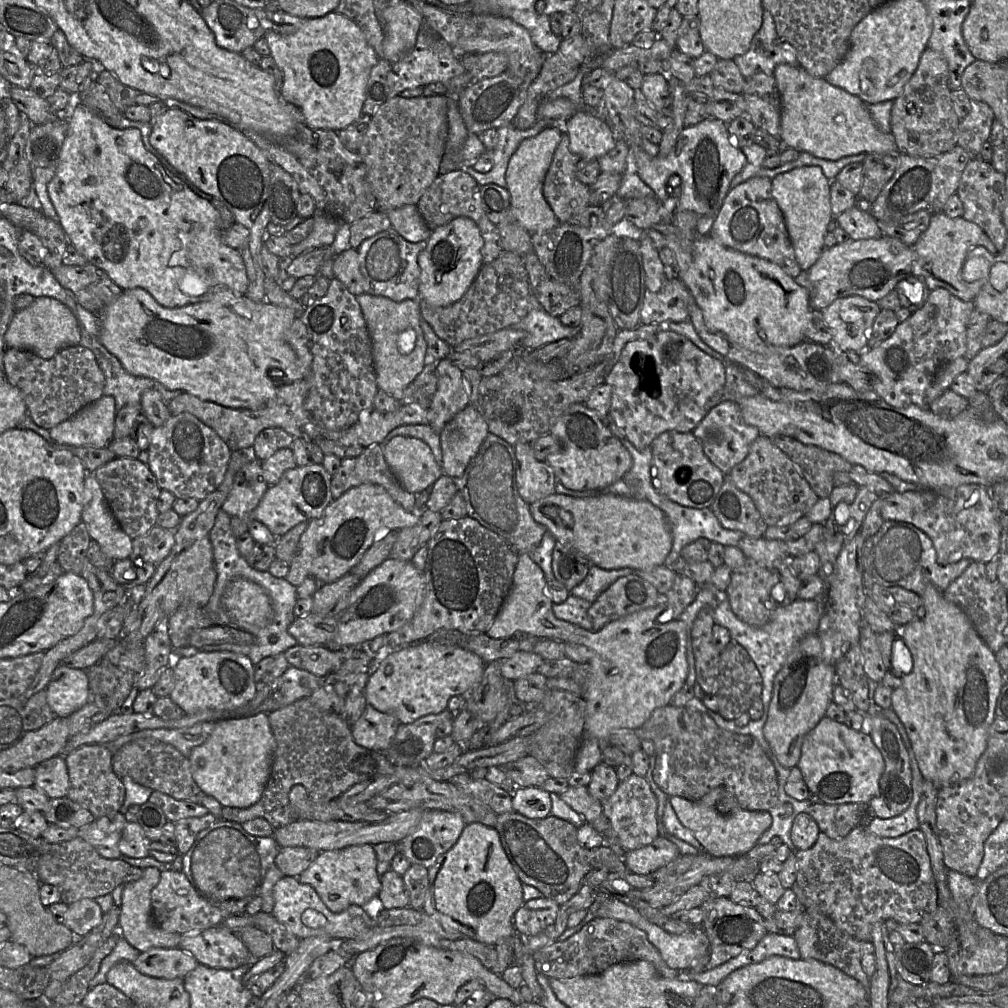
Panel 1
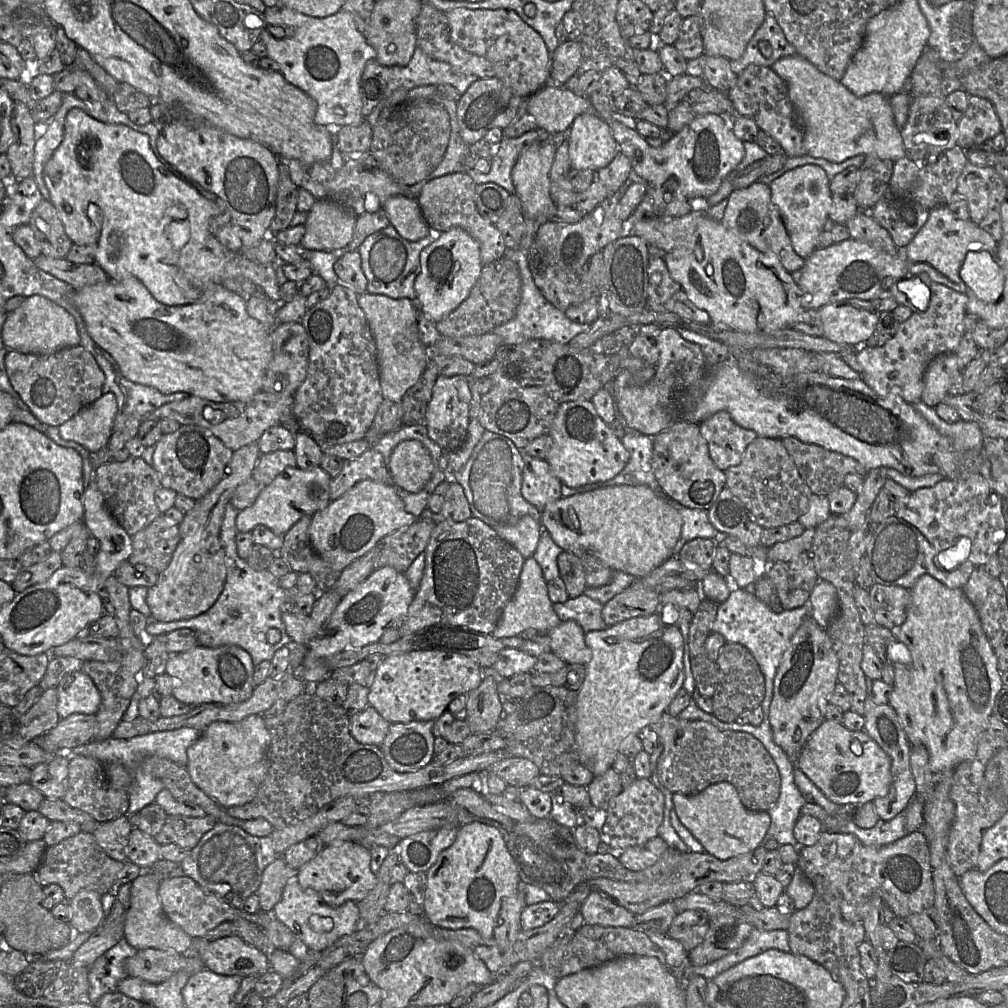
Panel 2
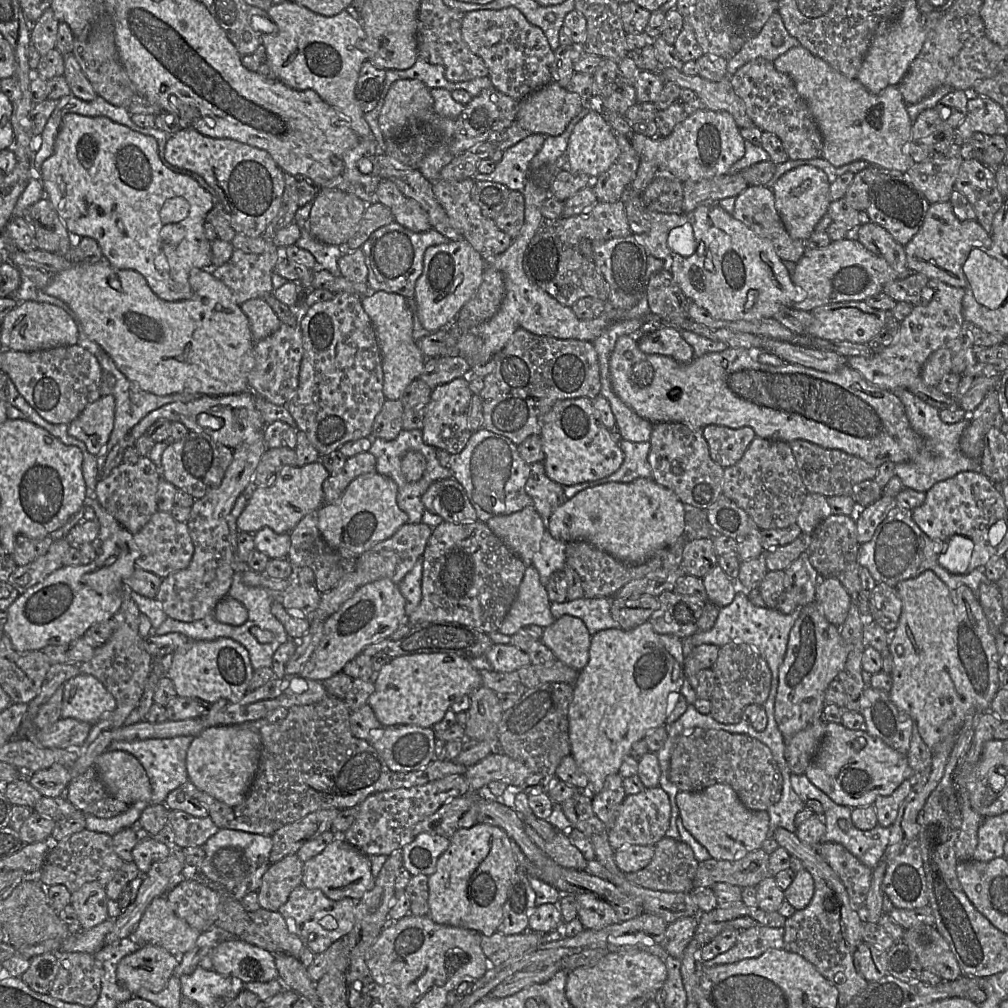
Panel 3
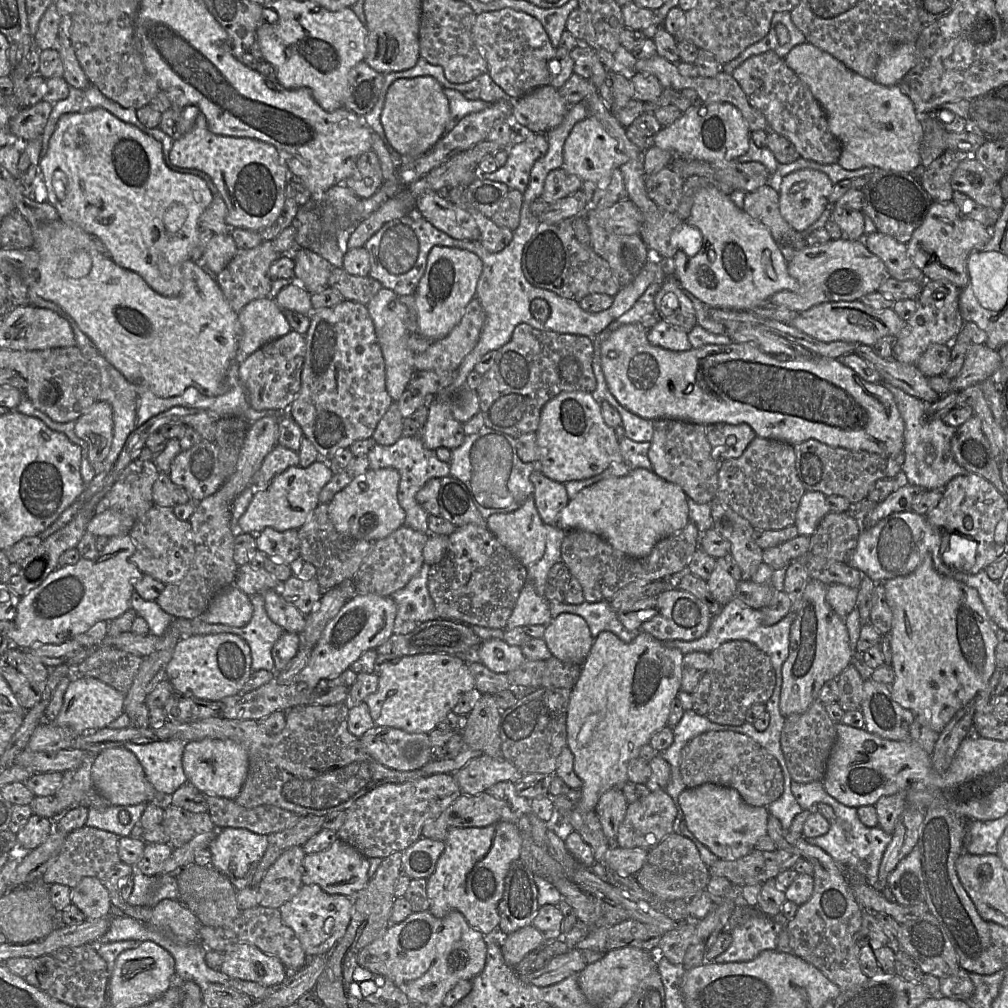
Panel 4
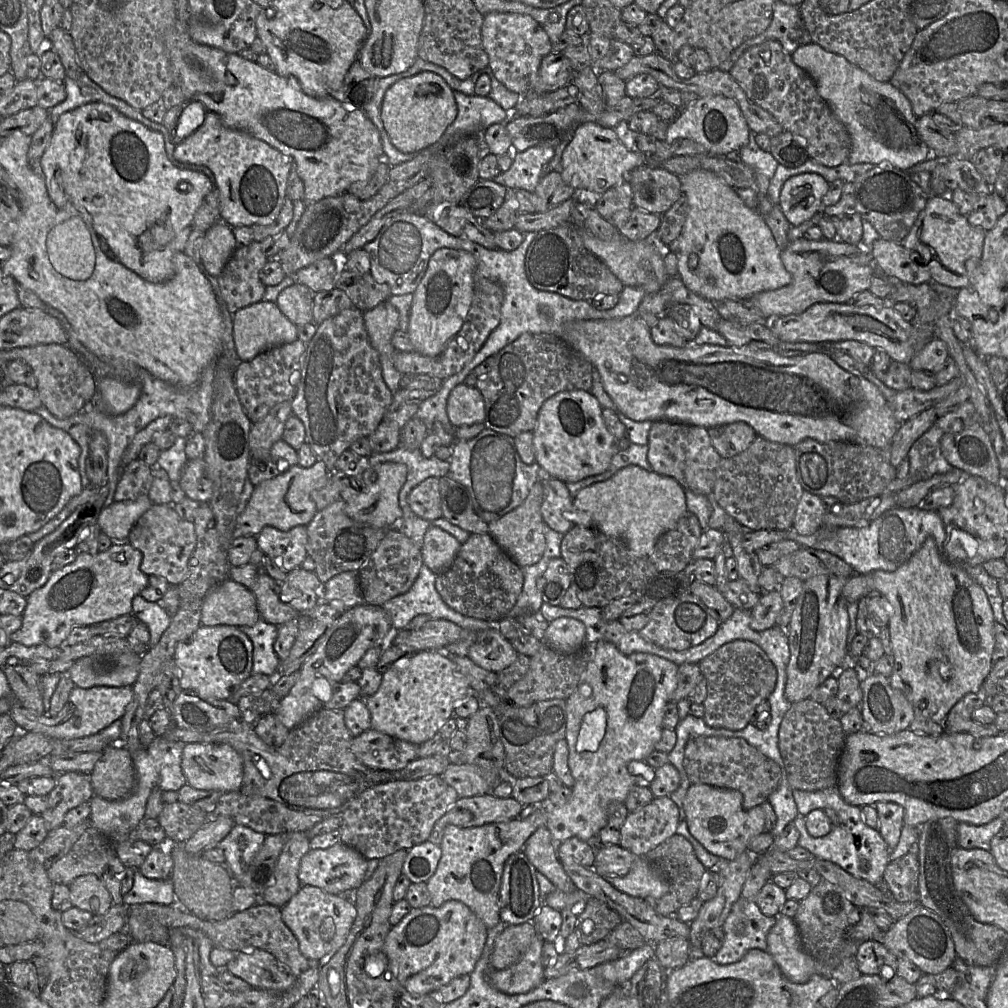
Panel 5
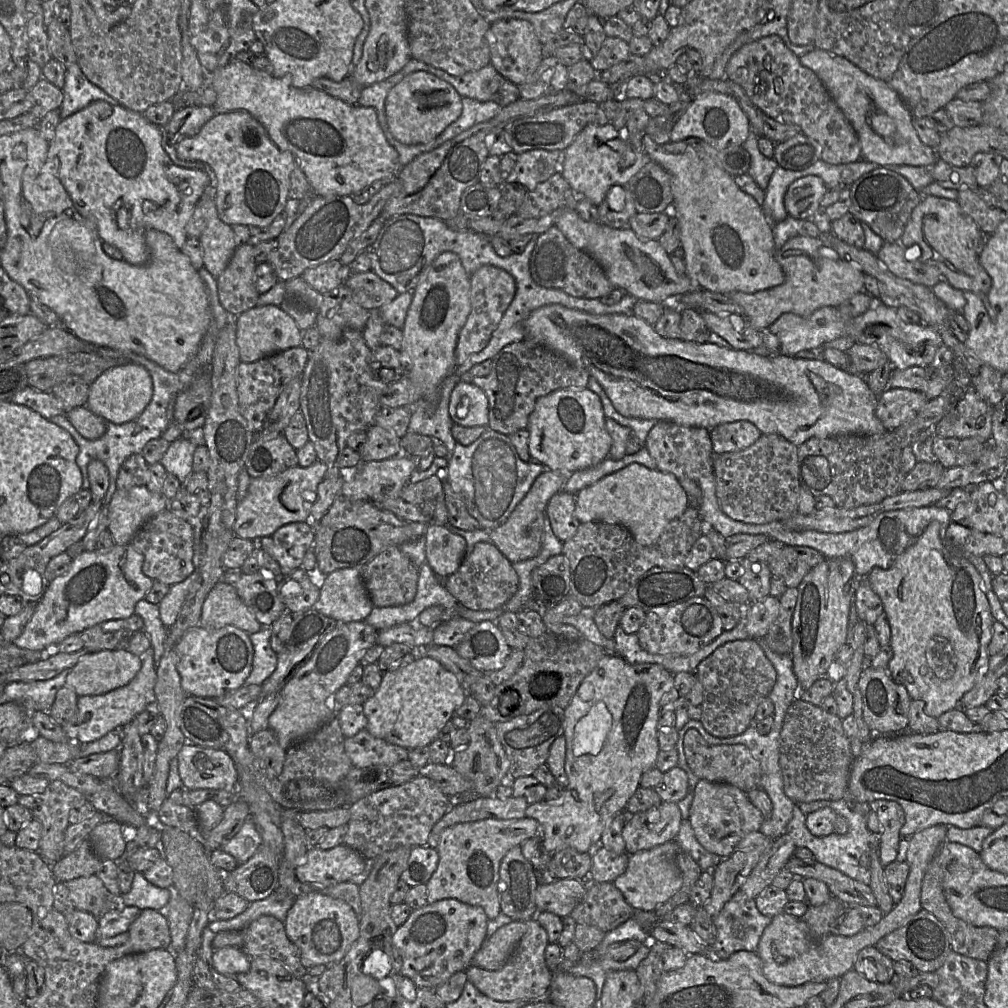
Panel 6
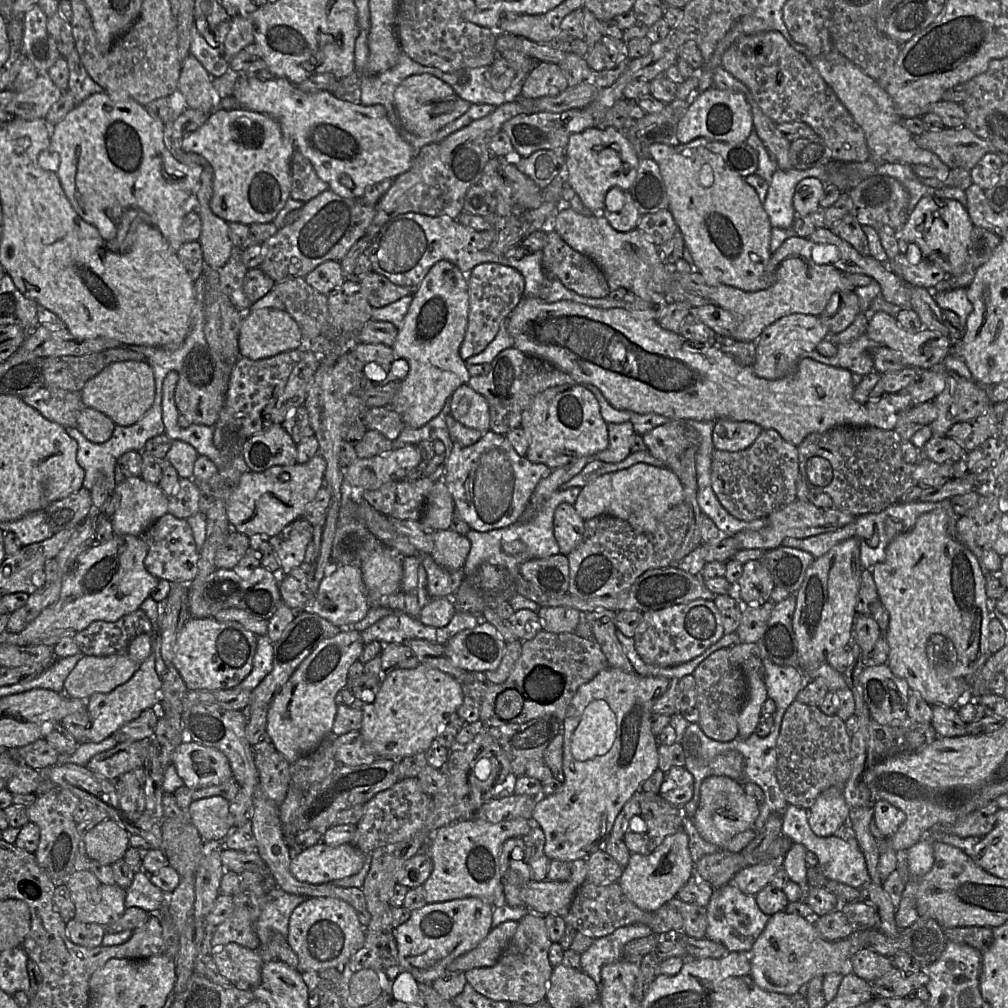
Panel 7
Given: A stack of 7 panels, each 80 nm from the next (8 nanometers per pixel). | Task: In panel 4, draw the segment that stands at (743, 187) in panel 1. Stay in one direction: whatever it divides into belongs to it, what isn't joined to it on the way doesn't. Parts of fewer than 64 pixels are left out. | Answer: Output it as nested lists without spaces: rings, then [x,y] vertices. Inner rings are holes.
[[[770,186],[746,193],[742,210],[764,224],[777,245],[788,245],[796,251],[806,246],[801,232],[795,231],[781,216],[779,194]]]

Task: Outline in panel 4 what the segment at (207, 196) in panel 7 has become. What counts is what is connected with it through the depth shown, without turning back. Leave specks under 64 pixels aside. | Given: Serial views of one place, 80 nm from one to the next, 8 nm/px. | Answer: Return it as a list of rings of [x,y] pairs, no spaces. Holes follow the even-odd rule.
[[[231,233],[214,234],[206,245],[201,264],[217,275],[233,259],[237,250]]]

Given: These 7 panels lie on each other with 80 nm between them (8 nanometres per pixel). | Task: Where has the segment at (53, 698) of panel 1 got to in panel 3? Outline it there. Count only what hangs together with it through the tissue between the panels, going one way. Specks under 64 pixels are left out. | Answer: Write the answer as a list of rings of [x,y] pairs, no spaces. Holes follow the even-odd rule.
[[[79,673],[63,684],[61,718],[75,718],[94,724],[104,714],[114,710],[116,700],[106,687],[94,676]]]

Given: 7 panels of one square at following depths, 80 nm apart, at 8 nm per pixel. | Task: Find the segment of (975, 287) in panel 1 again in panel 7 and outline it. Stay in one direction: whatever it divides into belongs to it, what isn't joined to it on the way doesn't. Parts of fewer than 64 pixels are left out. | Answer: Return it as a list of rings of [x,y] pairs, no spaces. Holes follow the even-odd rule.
[[[929,193],[919,200],[904,226],[896,231],[896,239],[898,246],[901,240],[915,244],[923,258],[943,269],[947,276],[957,276],[964,271],[973,228],[966,208],[959,201]]]

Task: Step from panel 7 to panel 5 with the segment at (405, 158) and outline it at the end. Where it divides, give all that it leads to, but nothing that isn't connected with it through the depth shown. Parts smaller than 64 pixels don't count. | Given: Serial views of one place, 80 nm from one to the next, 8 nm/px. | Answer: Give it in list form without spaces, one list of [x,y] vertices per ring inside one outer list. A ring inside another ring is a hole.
[[[176,11],[176,24],[166,30],[164,36],[164,42],[166,48],[169,52],[171,66],[173,68],[173,86],[179,87],[187,102],[200,102],[203,107],[206,109],[205,111],[211,111],[216,113],[223,121],[223,123],[233,129],[244,130],[254,137],[263,140],[268,143],[270,146],[279,150],[285,156],[288,156],[295,164],[297,174],[302,179],[304,183],[304,203],[306,205],[310,205],[311,203],[315,203],[323,198],[338,196],[343,193],[348,192],[349,187],[358,181],[366,181],[368,180],[376,171],[380,162],[385,161],[383,145],[380,138],[380,133],[377,127],[373,124],[373,122],[369,119],[363,109],[358,109],[355,107],[346,107],[343,103],[338,101],[332,96],[326,96],[323,98],[314,98],[303,92],[299,81],[294,76],[286,76],[282,77],[278,75],[275,71],[269,71],[262,66],[260,66],[257,62],[251,62],[245,60],[240,57],[239,54],[227,53],[221,49],[213,48],[207,45],[198,44],[194,42],[188,31],[188,23],[182,23],[177,18]]]

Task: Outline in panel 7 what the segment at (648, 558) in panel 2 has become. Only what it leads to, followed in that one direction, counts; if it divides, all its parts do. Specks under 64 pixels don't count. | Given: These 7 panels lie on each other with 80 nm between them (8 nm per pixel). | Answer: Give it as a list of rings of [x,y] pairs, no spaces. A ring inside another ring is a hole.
[[[636,463],[627,469],[596,478],[581,489],[573,506],[585,521],[609,515],[628,522],[637,533],[651,534],[665,513],[683,501],[683,485],[672,470]]]

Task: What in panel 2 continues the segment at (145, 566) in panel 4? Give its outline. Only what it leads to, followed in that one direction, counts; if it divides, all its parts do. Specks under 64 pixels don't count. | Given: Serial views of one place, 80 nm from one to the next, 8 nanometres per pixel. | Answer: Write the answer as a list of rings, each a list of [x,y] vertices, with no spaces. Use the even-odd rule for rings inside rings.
[[[161,513],[147,527],[132,536],[133,552],[128,561],[133,565],[148,566],[159,574],[168,567],[179,542],[179,524],[165,518]]]

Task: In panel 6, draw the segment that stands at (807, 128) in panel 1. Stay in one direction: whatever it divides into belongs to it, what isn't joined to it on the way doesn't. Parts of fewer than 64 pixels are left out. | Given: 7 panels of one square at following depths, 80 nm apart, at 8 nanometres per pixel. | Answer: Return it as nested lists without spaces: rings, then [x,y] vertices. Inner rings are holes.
[[[819,48],[799,57],[799,61],[818,76],[853,126],[861,145],[861,160],[885,167],[930,167],[939,160],[935,149],[920,140],[913,126],[914,117],[886,81],[870,76],[845,57]]]

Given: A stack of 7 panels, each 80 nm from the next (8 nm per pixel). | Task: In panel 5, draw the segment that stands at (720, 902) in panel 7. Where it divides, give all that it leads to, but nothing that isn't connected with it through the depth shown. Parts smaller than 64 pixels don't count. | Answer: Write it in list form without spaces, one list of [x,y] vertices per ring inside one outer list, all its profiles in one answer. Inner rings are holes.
[[[740,897],[731,908],[722,929],[724,942],[713,959],[720,965],[735,963],[751,949],[767,949],[767,935],[776,916],[766,916],[755,900]]]

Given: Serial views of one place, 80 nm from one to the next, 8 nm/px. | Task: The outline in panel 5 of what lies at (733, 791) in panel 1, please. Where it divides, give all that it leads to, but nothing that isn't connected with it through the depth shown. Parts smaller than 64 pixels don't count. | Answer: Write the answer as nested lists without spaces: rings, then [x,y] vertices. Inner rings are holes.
[[[691,735],[685,745],[683,766],[691,784],[706,784],[741,792],[745,809],[768,801],[781,779],[779,765],[739,737]]]

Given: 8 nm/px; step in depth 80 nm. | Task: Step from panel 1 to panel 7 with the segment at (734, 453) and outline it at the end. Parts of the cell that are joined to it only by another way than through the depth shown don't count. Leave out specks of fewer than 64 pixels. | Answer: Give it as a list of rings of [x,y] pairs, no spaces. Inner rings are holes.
[[[719,419],[713,428],[714,449],[738,452],[750,447],[763,431],[754,422]]]

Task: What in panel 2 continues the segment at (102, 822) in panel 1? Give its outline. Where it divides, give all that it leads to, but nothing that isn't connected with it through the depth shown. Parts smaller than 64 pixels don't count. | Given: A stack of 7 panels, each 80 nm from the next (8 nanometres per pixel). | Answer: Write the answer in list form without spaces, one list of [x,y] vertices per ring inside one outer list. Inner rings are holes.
[[[122,815],[114,820],[99,823],[92,834],[109,857],[124,863],[129,861],[126,848],[131,830],[128,816]]]

